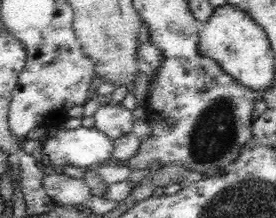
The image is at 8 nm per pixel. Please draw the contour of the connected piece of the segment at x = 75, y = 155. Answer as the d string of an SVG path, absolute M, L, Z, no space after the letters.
M95 127L56 128L51 137L42 140L43 162L53 167L87 168L111 159L113 141Z

